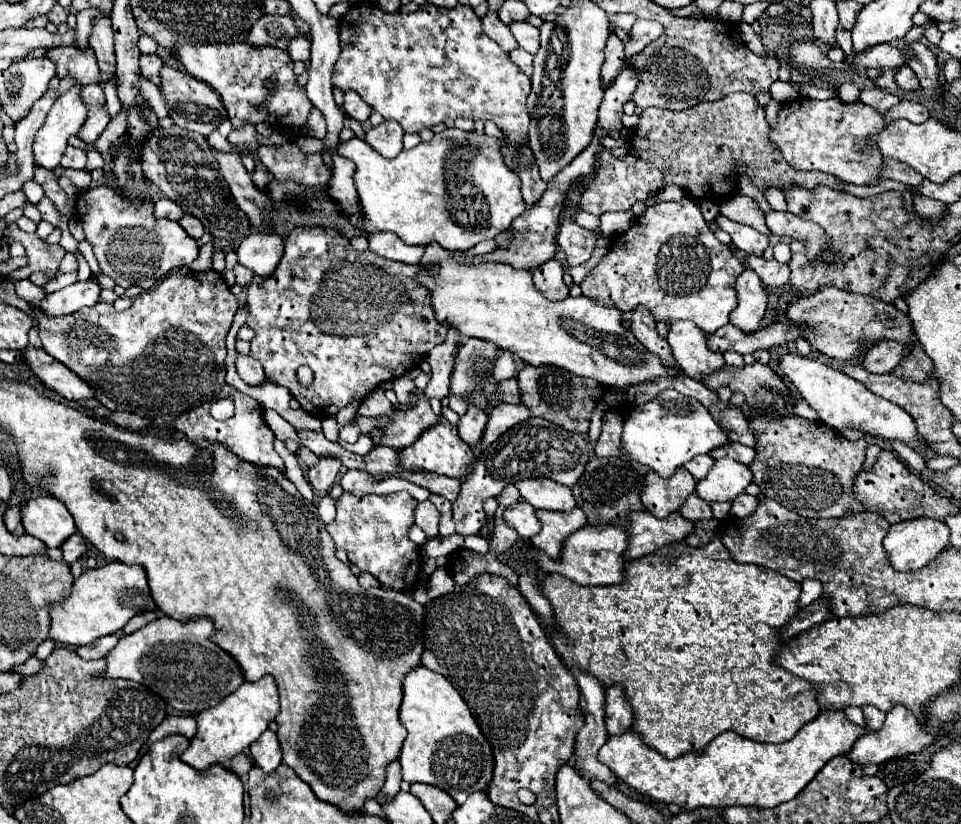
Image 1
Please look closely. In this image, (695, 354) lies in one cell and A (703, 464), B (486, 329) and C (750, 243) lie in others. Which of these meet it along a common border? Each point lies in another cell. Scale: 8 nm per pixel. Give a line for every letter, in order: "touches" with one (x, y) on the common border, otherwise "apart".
A: apart
B: touches (681, 369)
C: apart

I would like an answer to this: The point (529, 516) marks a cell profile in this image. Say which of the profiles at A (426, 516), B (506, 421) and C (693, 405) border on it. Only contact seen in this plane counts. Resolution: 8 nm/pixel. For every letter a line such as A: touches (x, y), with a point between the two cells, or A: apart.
A: apart
B: apart
C: apart

